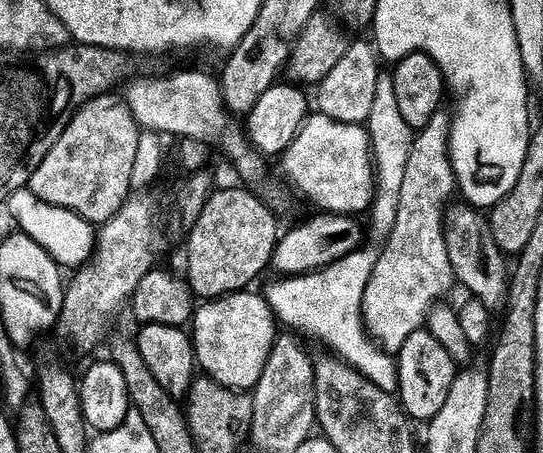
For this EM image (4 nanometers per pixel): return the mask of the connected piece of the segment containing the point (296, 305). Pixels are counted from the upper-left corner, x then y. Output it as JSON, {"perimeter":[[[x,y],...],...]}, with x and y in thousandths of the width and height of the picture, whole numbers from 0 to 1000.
{"perimeter":[[[678,541],[584,600],[508,611],[483,640],[483,653],[525,724],[554,726],[567,742],[589,748],[672,839],[722,872],[733,859],[727,790],[681,748],[667,704],[670,647],[696,578],[696,561],[692,545]]]}

